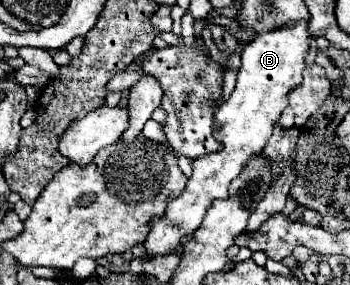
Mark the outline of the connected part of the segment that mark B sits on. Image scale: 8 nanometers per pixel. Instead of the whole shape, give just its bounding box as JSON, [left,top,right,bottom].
[145,21,311,255]

